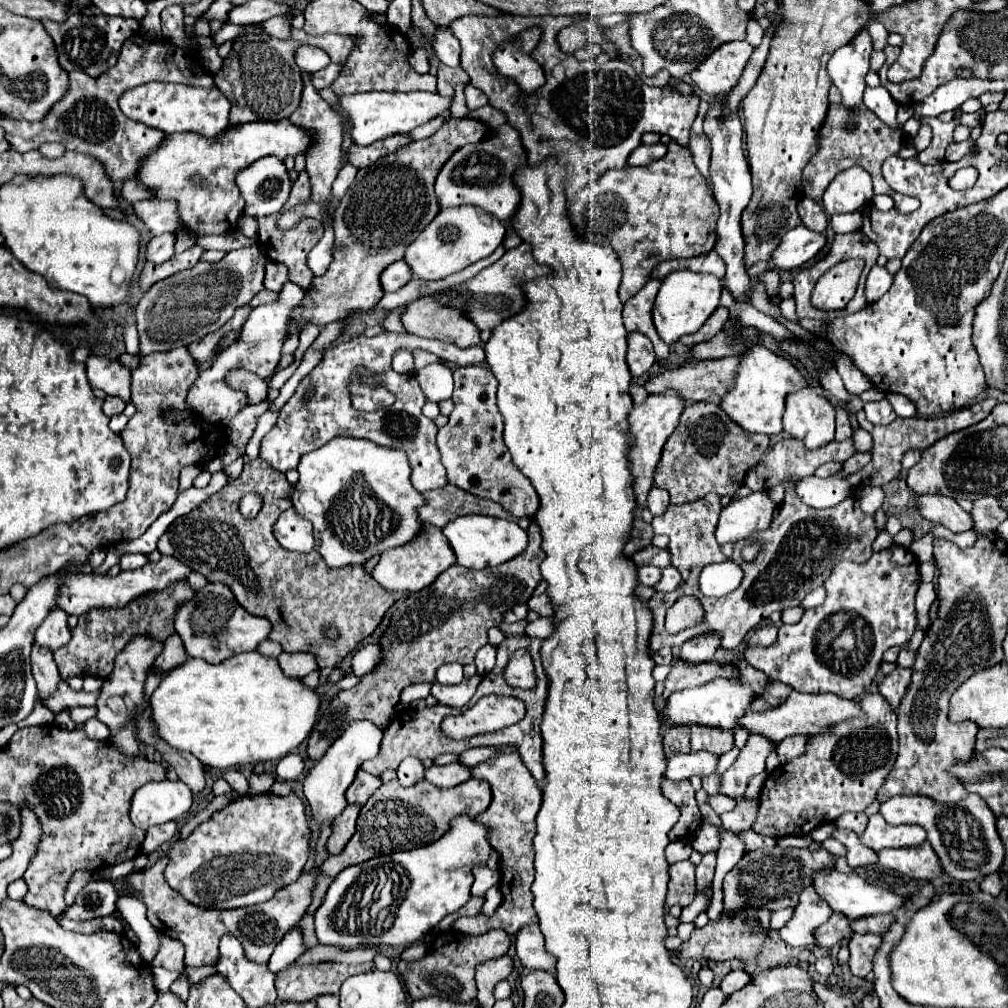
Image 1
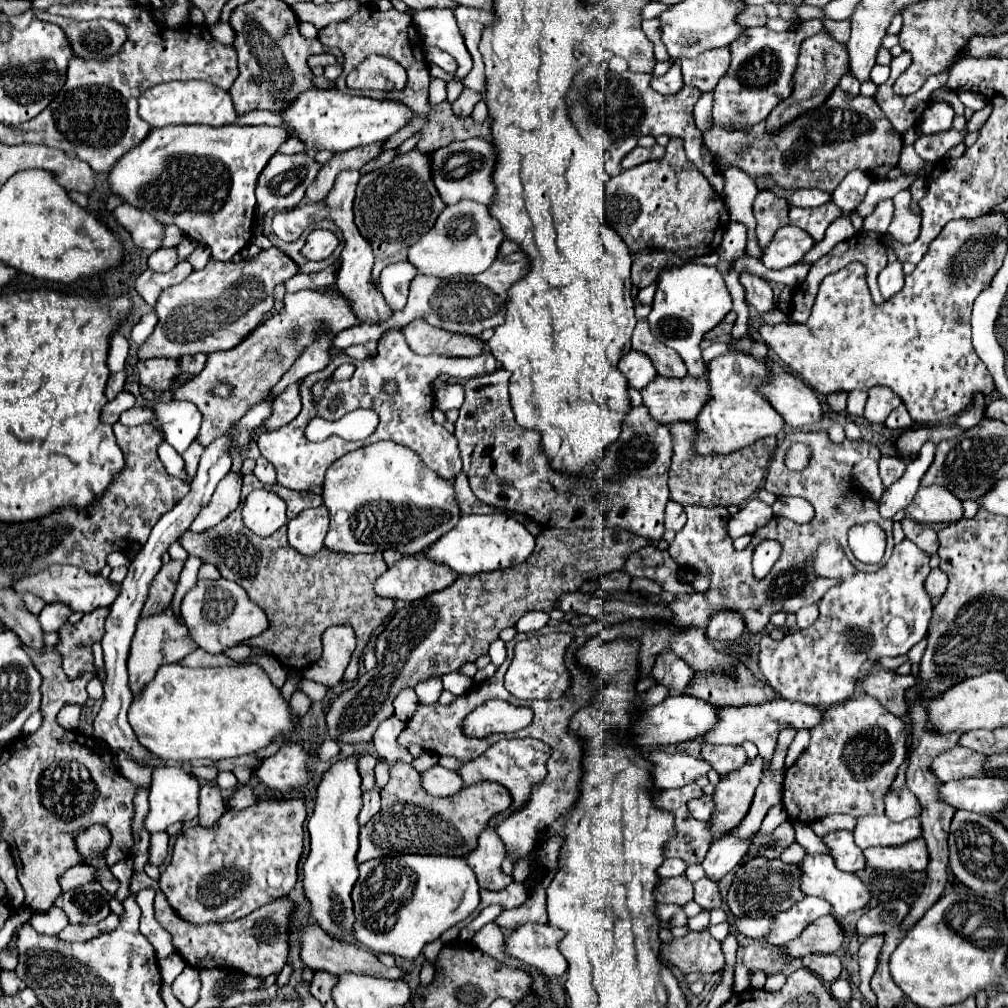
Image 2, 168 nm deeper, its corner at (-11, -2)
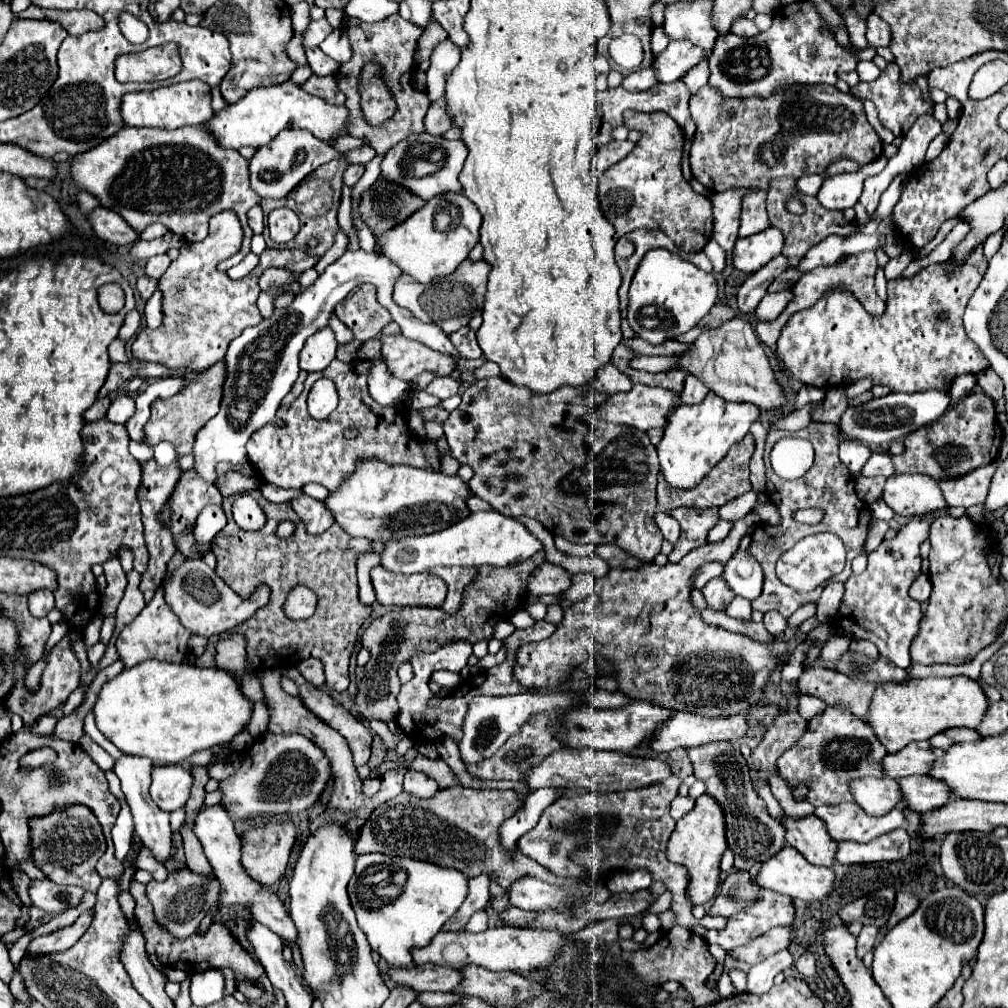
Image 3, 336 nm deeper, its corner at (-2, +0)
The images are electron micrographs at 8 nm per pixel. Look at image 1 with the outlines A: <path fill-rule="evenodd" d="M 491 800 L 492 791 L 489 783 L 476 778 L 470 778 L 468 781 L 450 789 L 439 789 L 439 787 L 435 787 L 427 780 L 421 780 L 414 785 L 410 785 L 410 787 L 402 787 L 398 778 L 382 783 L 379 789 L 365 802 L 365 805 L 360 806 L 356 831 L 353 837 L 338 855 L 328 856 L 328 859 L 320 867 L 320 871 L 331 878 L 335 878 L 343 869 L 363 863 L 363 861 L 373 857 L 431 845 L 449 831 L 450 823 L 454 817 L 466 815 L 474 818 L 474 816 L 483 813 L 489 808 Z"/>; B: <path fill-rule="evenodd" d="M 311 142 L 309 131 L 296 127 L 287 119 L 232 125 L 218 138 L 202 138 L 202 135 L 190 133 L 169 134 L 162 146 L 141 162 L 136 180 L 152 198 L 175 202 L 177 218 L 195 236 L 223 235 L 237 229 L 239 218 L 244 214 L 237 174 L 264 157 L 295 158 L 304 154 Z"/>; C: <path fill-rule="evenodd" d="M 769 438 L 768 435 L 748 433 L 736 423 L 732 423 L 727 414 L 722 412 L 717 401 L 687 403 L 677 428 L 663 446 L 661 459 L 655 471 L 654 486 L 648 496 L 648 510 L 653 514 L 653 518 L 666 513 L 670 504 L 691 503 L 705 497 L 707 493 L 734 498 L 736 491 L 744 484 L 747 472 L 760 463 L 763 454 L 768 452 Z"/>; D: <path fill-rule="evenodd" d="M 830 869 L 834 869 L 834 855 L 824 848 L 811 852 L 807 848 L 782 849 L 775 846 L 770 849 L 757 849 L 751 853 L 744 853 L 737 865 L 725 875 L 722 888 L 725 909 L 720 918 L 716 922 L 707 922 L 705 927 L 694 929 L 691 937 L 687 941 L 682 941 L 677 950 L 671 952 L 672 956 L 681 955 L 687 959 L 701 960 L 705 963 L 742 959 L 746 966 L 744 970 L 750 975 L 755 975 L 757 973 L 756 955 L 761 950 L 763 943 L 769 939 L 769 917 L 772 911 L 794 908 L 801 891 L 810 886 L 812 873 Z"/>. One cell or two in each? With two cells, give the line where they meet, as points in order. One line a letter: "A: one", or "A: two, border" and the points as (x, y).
A: one
B: one
C: two, border (654, 486), (659, 486), (668, 493), (670, 503)
D: two, border (723, 912), (729, 917), (745, 907), (763, 907), (771, 912)

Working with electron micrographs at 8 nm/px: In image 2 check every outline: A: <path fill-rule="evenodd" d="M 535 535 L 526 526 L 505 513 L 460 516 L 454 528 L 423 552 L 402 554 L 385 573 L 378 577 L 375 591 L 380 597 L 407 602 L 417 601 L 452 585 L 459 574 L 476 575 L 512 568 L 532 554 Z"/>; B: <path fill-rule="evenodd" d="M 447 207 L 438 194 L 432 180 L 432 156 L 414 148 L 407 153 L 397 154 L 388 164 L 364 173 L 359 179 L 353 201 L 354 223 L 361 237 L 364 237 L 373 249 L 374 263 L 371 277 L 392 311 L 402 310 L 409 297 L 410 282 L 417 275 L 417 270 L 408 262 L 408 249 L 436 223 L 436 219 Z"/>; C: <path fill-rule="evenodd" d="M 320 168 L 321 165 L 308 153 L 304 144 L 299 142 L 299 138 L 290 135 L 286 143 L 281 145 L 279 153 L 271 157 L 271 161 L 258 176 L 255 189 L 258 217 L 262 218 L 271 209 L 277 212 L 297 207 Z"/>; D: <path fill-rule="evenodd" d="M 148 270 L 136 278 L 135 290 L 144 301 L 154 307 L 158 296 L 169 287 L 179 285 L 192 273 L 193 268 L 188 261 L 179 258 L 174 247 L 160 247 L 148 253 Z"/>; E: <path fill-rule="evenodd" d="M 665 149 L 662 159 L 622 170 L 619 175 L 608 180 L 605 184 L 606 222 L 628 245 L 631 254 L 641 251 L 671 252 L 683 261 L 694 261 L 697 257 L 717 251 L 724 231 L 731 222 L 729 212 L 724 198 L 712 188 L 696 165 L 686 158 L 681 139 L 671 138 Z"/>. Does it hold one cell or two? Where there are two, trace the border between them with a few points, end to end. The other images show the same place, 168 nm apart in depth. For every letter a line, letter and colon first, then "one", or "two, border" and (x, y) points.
A: two, border (424, 551), (437, 562), (446, 564), (459, 573)
B: two, border (407, 261), (388, 264), (379, 273), (376, 283)
C: two, border (279, 152), (290, 154), (307, 153)
D: two, border (179, 258), (175, 265), (165, 272), (148, 268)
E: one

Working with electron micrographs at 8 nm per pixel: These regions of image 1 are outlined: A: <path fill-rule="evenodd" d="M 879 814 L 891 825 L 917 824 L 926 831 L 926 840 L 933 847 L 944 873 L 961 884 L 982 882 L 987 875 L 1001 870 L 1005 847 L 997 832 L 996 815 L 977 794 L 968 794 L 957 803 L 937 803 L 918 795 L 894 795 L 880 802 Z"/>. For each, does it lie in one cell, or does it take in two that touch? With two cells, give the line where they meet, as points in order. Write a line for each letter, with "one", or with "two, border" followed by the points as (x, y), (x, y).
A: one

